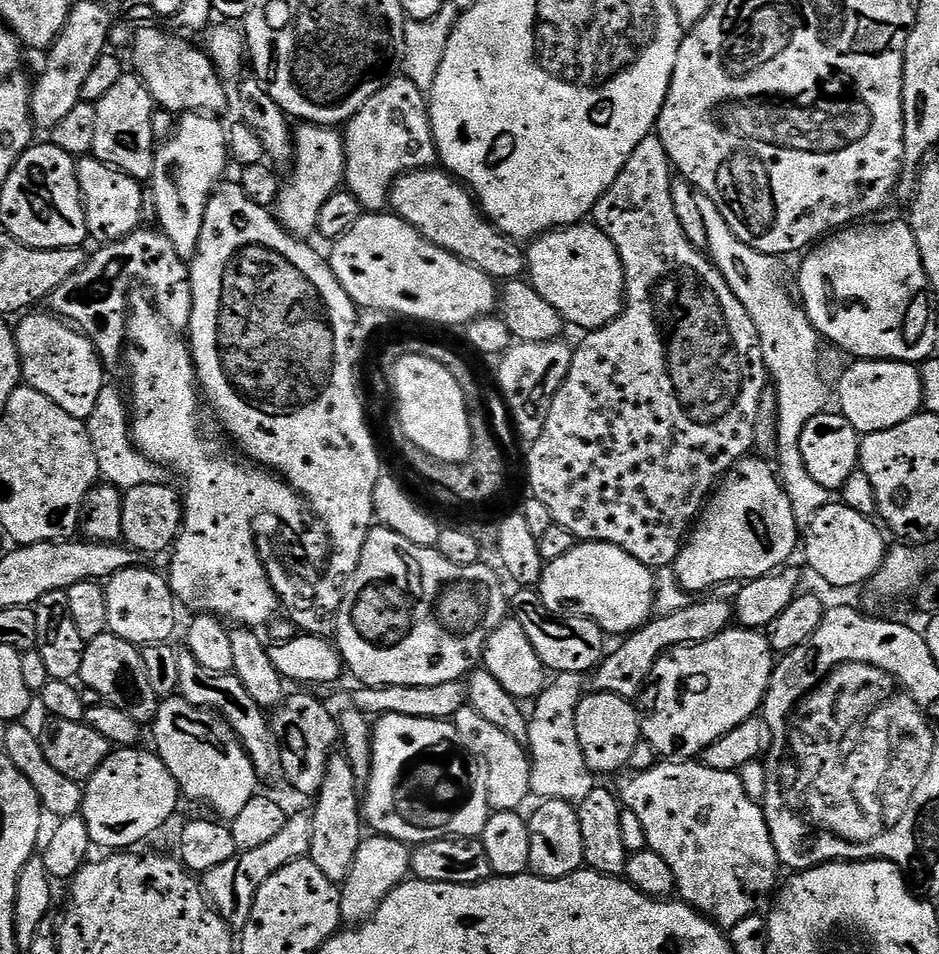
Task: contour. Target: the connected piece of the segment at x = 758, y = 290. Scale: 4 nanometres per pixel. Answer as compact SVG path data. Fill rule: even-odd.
M698 195L698 210L702 214L702 219L706 221L707 255L722 274L722 278L726 278L726 282L738 298L738 302L742 302L742 306L746 306L746 314L750 314L750 318L760 335L764 367L768 369L771 383L774 385L777 394L778 418L775 459L780 460L780 464L778 463L780 485L786 490L786 494L790 498L790 506L794 510L797 529L803 530L810 526L810 522L814 522L814 514L818 514L818 510L822 510L830 502L829 489L818 486L818 482L814 482L810 470L806 470L806 462L802 462L802 450L800 449L800 439L802 438L802 430L806 430L806 422L810 422L810 418L814 418L829 407L828 384L824 381L823 370L820 369L822 337L816 331L816 327L808 321L808 315L804 313L803 307L796 300L795 302L792 301L791 294L784 289L784 284L780 281L781 261L777 257L767 256L750 246L746 246L746 242L738 239L734 230L730 230L726 218L722 218L722 210L718 210L718 206L714 206L714 202L710 202L710 198Z

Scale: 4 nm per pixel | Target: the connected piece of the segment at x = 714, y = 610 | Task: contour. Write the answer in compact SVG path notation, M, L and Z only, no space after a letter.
M700 598L697 602L690 602L682 610L678 610L678 614L670 614L669 616L656 616L643 624L641 628L634 632L628 633L623 637L621 648L616 648L607 653L604 659L596 665L594 671L591 673L592 679L591 687L598 692L609 692L610 694L618 694L622 698L632 700L639 697L643 692L645 684L648 682L648 676L652 673L652 668L658 662L658 658L663 656L665 652L669 652L671 648L679 648L686 644L697 644L698 642L706 642L710 638L714 638L718 634L722 634L733 623L734 608L729 601L719 598L713 600L704 600L708 598Z

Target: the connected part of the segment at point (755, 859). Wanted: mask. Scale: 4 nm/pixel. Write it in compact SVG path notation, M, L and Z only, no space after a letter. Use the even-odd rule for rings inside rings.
M657 762L646 770L628 774L628 777L621 782L620 788L618 787L618 799L627 811L638 814L638 822L642 822L642 830L646 830L648 848L662 858L666 858L666 866L670 866L670 870L674 870L676 892L679 899L689 904L691 908L696 909L697 912L701 912L703 916L713 920L719 928L731 930L734 926L738 926L738 922L742 922L742 918L759 913L761 911L760 903L764 899L767 901L777 891L776 868L778 869L778 861L772 841L772 832L768 828L768 823L764 817L763 807L757 801L748 797L737 773L714 770L703 762Z

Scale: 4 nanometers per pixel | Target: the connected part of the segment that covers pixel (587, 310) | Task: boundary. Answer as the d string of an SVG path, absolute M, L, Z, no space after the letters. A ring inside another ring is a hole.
M581 222L537 236L526 248L526 276L571 327L601 328L624 309L624 271L618 250L595 223Z

